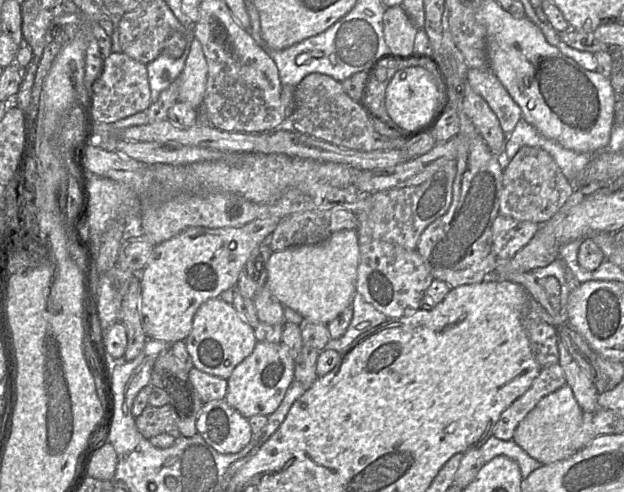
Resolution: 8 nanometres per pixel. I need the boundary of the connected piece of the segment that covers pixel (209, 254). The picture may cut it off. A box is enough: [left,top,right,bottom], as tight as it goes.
[140,218,278,344]

